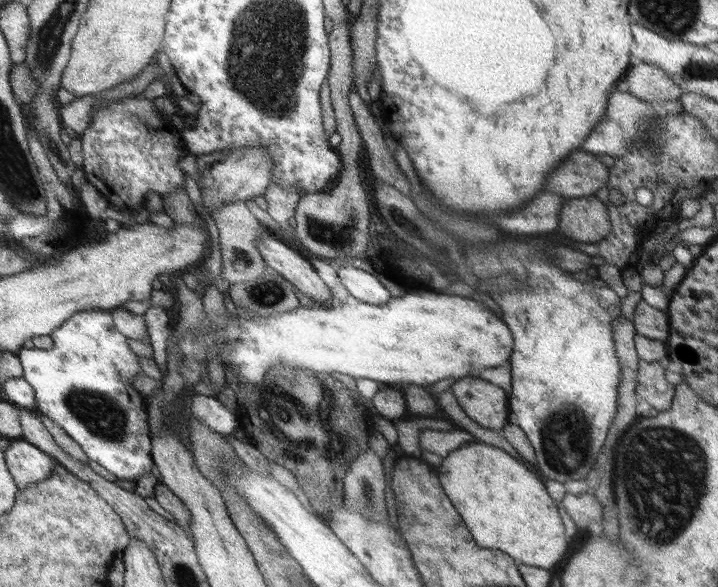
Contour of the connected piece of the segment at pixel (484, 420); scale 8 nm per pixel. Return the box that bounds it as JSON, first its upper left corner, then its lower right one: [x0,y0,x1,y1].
[450,376,509,432]

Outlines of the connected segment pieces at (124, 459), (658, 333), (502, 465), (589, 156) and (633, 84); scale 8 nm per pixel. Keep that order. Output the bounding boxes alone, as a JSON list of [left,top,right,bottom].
[[18,308,152,484],[633,300,671,342],[437,440,566,570],[542,151,611,199],[628,64,684,105]]

